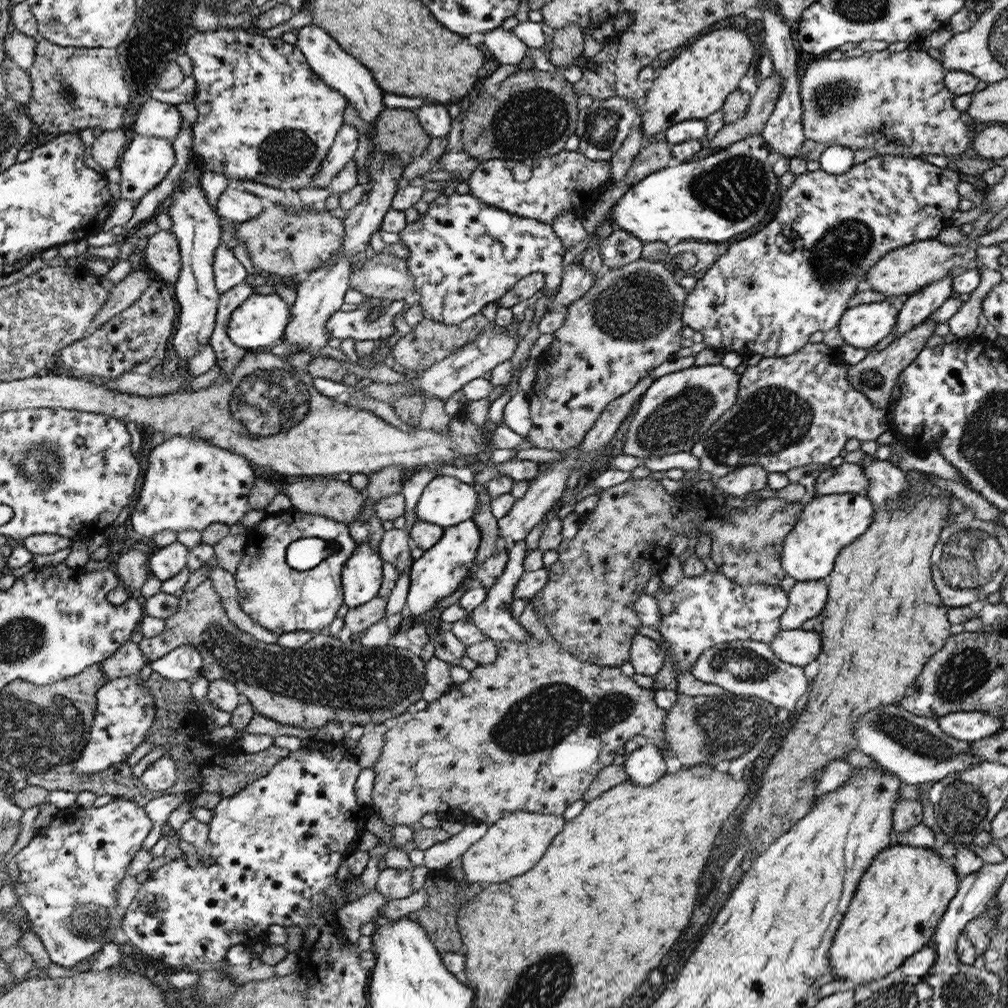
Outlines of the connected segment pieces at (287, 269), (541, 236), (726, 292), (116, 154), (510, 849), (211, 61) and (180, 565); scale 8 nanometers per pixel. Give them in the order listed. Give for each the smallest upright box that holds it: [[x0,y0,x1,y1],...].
[[225,205,345,280],[399,192,567,326],[681,155,961,357],[91,130,126,171],[458,811,566,883],[185,27,349,193],[149,542,189,581]]

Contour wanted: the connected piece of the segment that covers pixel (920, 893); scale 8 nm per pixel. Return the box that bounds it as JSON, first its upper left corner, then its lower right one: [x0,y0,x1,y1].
[830,841,959,989]

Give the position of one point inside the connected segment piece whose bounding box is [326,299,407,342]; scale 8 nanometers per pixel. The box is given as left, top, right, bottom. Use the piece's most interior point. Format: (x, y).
(358, 324)

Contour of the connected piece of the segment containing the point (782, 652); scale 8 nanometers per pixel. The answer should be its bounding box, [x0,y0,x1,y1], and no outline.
[769,628,822,666]

